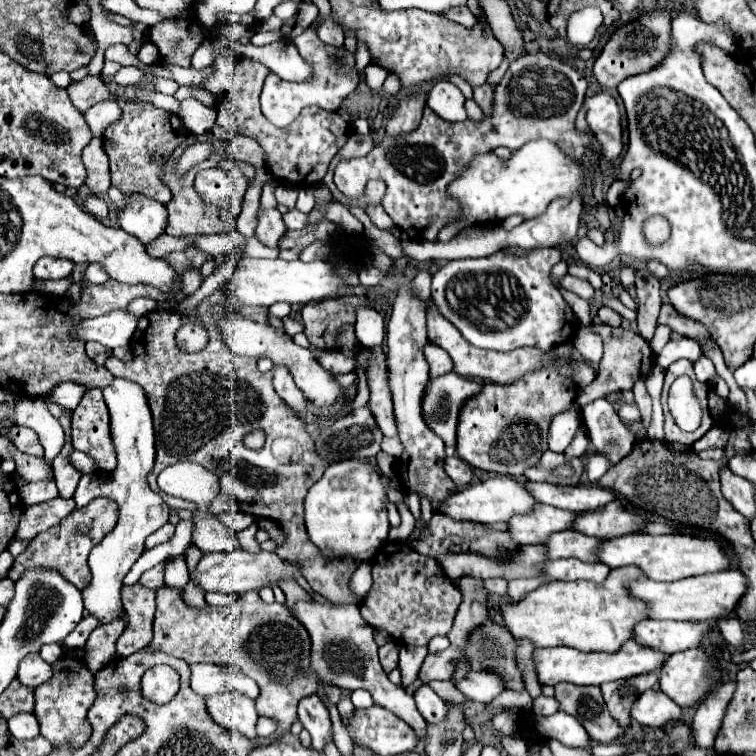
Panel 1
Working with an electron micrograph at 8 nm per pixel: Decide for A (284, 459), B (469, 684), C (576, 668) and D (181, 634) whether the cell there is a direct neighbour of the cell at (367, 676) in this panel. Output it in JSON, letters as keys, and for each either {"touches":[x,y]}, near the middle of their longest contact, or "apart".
{"A":{"touches":[342,602]},"B":"apart","C":"apart","D":{"touches":[310,647]}}

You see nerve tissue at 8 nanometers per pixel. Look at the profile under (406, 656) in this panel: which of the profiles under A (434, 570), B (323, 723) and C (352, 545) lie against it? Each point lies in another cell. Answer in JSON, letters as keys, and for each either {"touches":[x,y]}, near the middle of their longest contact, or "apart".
{"A":{"touches":[413,645]},"B":"apart","C":"apart"}

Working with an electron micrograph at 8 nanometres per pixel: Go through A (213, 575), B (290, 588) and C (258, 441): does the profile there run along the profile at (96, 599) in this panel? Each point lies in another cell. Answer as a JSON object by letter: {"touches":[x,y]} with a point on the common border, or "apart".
{"A":"apart","B":"apart","C":"apart"}

